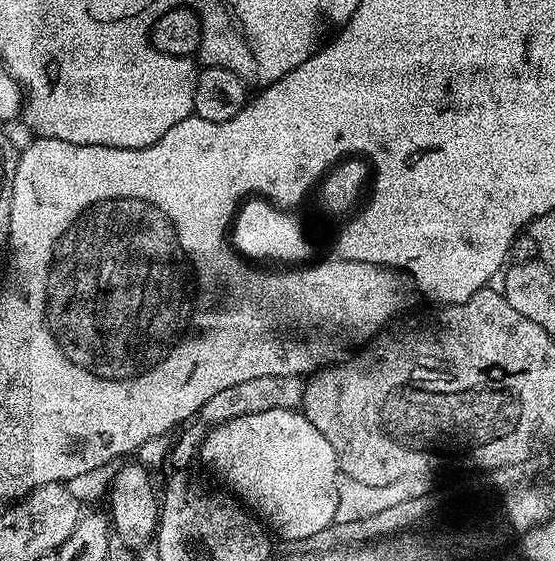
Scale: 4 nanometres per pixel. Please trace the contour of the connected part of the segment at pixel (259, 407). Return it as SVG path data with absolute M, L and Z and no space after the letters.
M295 374L291 376L259 376L255 380L243 380L243 384L234 384L231 388L223 388L223 392L215 392L215 396L211 396L211 400L207 400L207 404L203 404L199 420L197 420L202 423L194 421L192 424L186 425L176 435L176 437L178 436L177 443L174 441L171 446L171 462L174 462L177 465L174 467L177 468L188 467L185 465L192 458L198 457L201 439L205 437L207 428L223 424L235 416L247 416L251 412L267 412L267 408L296 410L300 407L304 395L305 385L302 379Z

